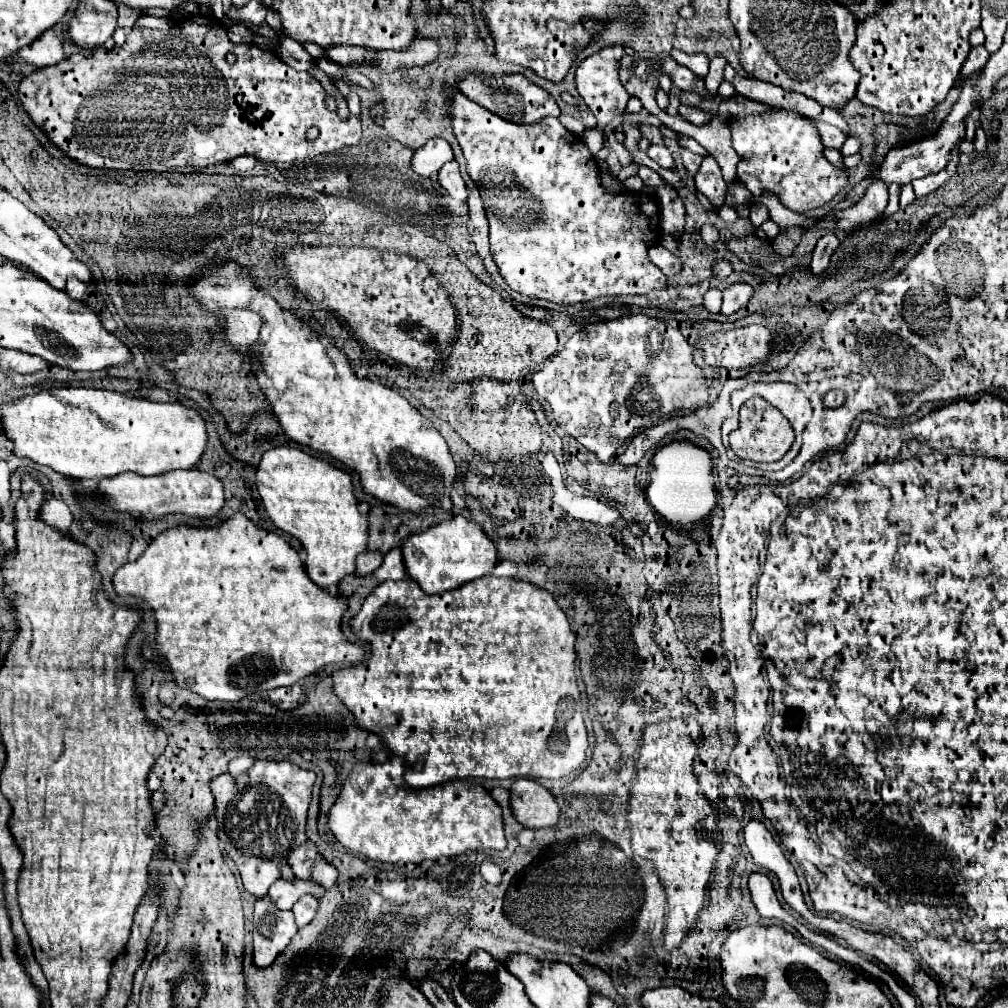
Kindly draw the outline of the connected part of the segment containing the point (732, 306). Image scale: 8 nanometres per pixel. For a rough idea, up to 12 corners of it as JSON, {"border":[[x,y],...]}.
{"border":[[745,282],[723,290],[725,316],[749,302],[753,288]]}

